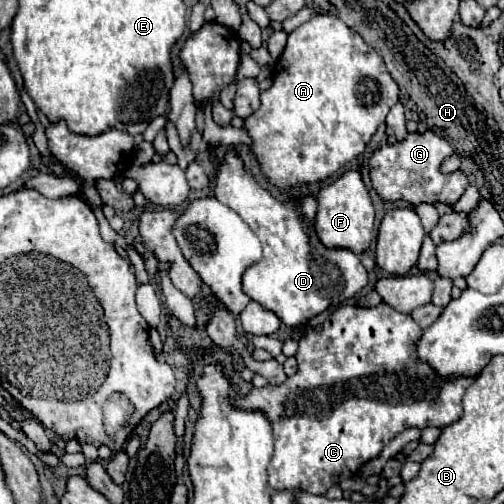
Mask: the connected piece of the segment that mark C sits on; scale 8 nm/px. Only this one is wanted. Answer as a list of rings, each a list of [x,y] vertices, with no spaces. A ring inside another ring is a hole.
[[[387,303],[377,307],[343,305],[323,323],[321,331],[303,325],[291,333],[291,339],[299,345],[295,355],[299,371],[281,385],[255,387],[249,395],[233,399],[237,407],[265,411],[271,421],[275,439],[275,455],[269,463],[271,489],[299,487],[313,495],[325,495],[331,485],[349,479],[363,463],[379,457],[383,447],[407,427],[425,429],[435,425],[443,429],[461,419],[461,399],[475,377],[439,377],[415,353],[421,333],[423,329],[411,315],[391,309]]]

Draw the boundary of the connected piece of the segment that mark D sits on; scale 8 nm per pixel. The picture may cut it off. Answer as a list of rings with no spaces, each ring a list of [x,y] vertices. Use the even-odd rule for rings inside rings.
[[[229,151],[225,161],[219,165],[215,195],[251,227],[263,245],[263,259],[249,267],[243,275],[243,291],[265,309],[271,309],[271,313],[275,313],[287,327],[303,325],[343,297],[341,291],[345,291],[347,275],[351,281],[349,297],[357,295],[367,285],[367,271],[357,255],[349,249],[327,249],[317,239],[315,199],[305,197],[299,203],[279,203],[243,169],[243,161],[235,155],[235,151]],[[331,275],[343,275],[343,279]]]

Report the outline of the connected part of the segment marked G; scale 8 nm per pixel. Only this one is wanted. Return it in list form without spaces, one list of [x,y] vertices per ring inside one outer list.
[[[433,131],[409,133],[403,141],[397,141],[395,145],[385,145],[371,155],[369,175],[373,181],[373,189],[383,201],[407,201],[411,205],[443,203],[453,207],[463,195],[469,181],[463,171],[441,173],[441,163],[451,155],[453,147]]]

